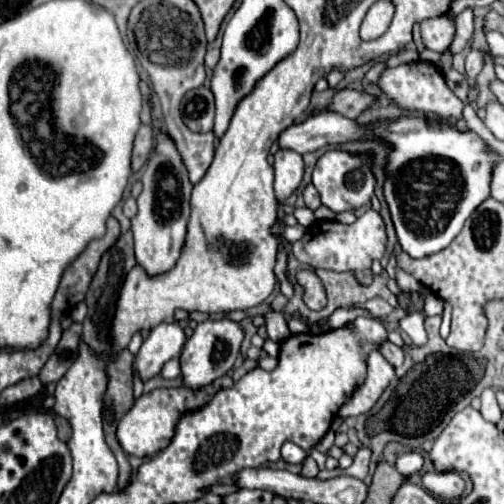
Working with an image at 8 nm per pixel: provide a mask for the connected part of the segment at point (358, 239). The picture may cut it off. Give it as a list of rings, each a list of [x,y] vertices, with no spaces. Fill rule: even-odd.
[[[367,209],[355,223],[343,225],[339,221],[315,221],[303,235],[303,239],[293,243],[293,255],[313,269],[333,269],[333,271],[349,271],[361,285],[371,285],[373,271],[371,263],[385,255],[387,233],[385,221],[379,211]]]

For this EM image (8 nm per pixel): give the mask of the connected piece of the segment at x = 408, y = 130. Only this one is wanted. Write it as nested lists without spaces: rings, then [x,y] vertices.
[[[415,117],[379,125],[375,133],[393,145],[391,161],[387,165],[389,177],[385,181],[385,199],[391,209],[401,249],[411,257],[427,257],[445,249],[459,235],[465,219],[489,197],[491,165],[497,155],[489,153],[489,145],[473,131],[459,133],[453,125],[427,123]]]

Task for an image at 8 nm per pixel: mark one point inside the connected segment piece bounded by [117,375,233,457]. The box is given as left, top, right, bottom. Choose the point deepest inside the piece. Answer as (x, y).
(148, 427)

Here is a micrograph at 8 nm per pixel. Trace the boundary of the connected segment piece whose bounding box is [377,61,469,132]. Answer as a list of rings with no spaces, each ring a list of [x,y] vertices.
[[[413,61],[413,63],[405,63],[399,67],[387,67],[379,81],[377,87],[381,89],[381,93],[385,93],[385,97],[397,105],[403,111],[419,111],[419,113],[431,113],[435,117],[439,117],[441,121],[449,121],[454,123],[460,132],[466,132],[469,128],[463,121],[463,103],[461,99],[449,89],[443,73],[427,61]]]

